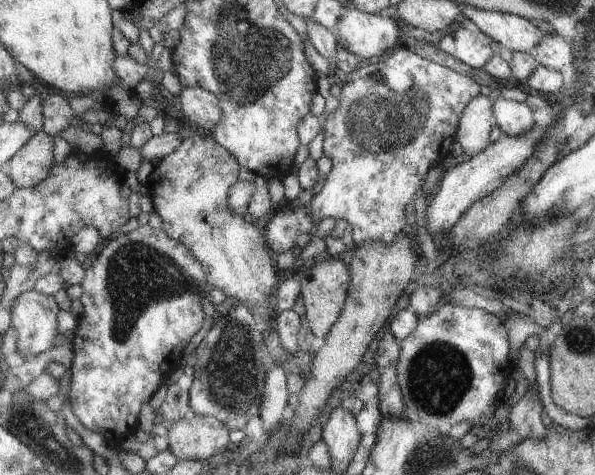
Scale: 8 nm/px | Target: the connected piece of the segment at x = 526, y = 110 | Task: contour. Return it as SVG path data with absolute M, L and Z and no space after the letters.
M498 98L492 110L496 126L507 136L521 136L536 125L533 120L533 110L524 102Z

